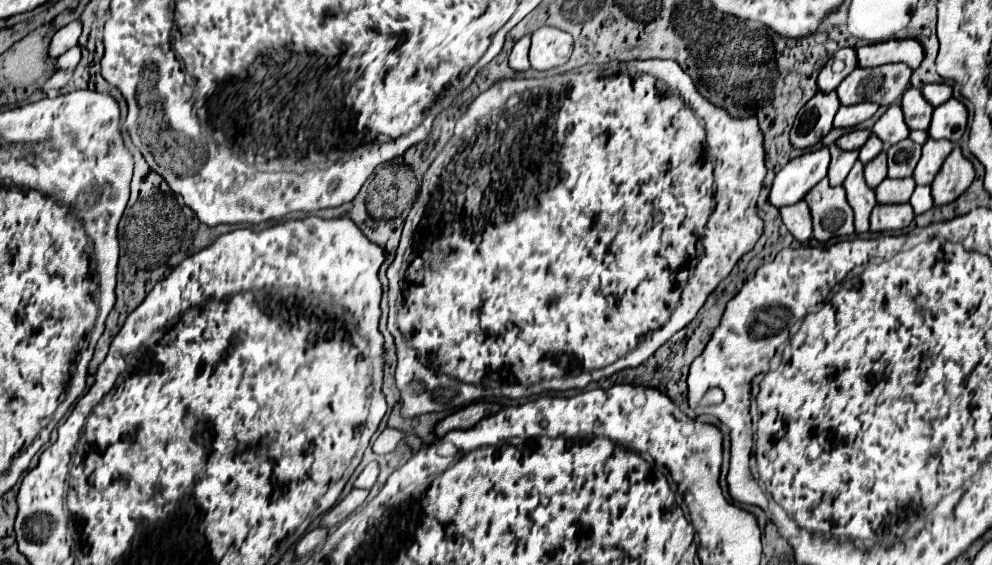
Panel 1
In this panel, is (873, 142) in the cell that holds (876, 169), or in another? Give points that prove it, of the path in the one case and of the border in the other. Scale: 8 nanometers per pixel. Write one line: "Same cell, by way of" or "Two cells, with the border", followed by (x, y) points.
Two cells, with the border (864, 164), (869, 163), (870, 161), (872, 161), (872, 159), (875, 159), (883, 150), (886, 149)

